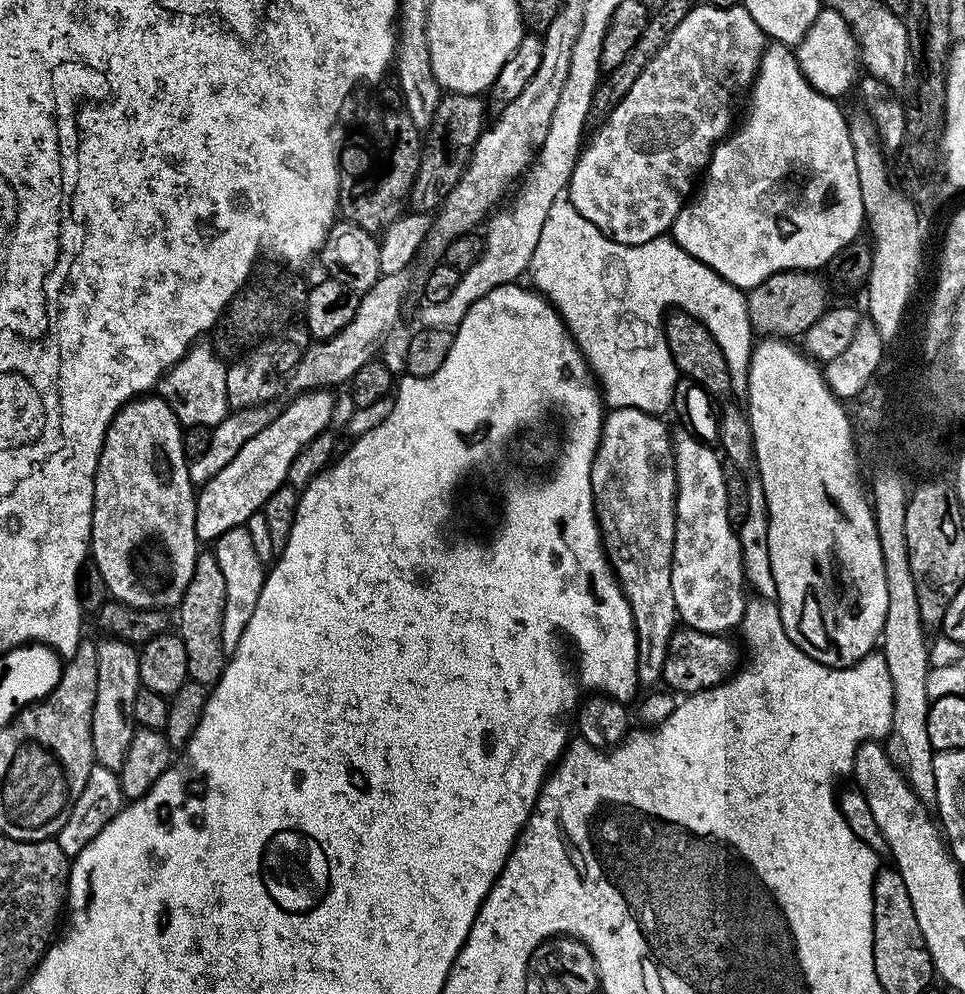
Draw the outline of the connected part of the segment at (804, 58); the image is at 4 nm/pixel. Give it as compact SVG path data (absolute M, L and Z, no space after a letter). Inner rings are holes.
M821 7L818 18L806 30L802 42L795 45L796 61L810 86L829 98L841 98L852 88L856 80L856 71L861 71L860 45L852 27L842 18L842 14L833 8Z

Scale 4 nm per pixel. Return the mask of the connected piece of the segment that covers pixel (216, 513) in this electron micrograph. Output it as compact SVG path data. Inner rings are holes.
M329 389L295 395L285 410L277 413L270 426L248 439L229 465L210 482L201 485L195 508L195 532L199 541L214 542L226 530L243 527L250 516L263 509L266 499L287 481L289 468L301 449L329 429L334 414L332 395Z

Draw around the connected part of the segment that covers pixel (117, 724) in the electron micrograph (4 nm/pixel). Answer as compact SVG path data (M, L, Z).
M103 637L104 640L96 644L96 665L98 666L98 682L95 688L94 712L91 715L91 742L89 749L95 763L108 769L119 771L123 766L129 747L132 745L136 723L133 716L133 704L137 698L137 691L141 688L140 683L140 656L137 647L126 643L116 637Z

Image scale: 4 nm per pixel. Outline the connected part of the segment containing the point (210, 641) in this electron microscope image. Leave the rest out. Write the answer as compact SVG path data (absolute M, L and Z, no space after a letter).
M201 551L196 557L194 574L190 578L190 586L182 594L182 602L178 606L180 612L180 629L178 635L182 646L186 646L186 666L189 681L196 681L207 686L214 686L224 673L226 653L222 646L222 614L226 610L226 578L222 578L222 569L218 567L215 551Z

